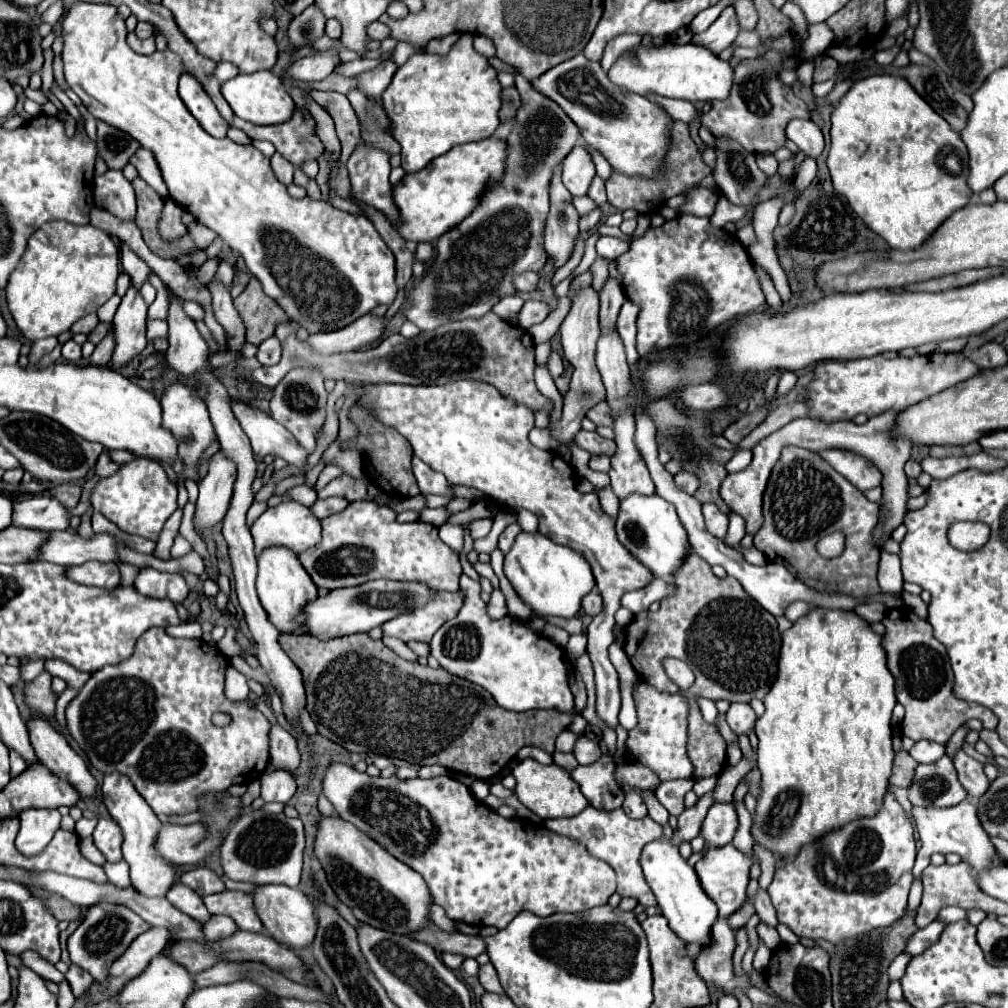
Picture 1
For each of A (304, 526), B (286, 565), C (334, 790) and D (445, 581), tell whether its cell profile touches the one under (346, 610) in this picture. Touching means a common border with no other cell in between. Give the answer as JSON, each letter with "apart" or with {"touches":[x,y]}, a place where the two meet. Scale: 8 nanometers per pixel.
{"A":"apart","B":{"touches":[302,609]},"C":"apart","D":{"touches":[385,579]}}

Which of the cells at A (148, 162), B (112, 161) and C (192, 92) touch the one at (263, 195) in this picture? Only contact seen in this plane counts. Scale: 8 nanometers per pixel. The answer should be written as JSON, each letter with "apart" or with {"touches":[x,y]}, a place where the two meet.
{"A":{"touches":[158,168]},"B":{"touches":[121,130]},"C":{"touches":[192,114]}}

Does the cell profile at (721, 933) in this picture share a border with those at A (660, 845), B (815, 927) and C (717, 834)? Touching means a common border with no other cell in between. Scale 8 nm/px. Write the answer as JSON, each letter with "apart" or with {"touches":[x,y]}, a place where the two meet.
{"A":{"touches":[712,935]},"B":"apart","C":"apart"}

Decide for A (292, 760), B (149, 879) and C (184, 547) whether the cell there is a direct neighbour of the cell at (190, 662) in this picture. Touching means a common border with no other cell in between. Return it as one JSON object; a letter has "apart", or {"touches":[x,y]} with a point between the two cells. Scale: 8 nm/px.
{"A":{"touches":[268,744]},"B":{"touches":[134,788]},"C":"apart"}

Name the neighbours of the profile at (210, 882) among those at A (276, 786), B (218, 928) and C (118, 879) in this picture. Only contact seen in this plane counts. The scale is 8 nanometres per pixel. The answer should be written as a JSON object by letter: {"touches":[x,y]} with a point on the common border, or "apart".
{"A":"apart","B":"apart","C":"apart"}

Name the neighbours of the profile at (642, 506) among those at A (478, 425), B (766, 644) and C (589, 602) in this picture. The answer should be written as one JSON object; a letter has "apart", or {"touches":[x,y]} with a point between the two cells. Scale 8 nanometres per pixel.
{"A":{"touches":[630,552]},"B":{"touches":[681,564]},"C":"apart"}

